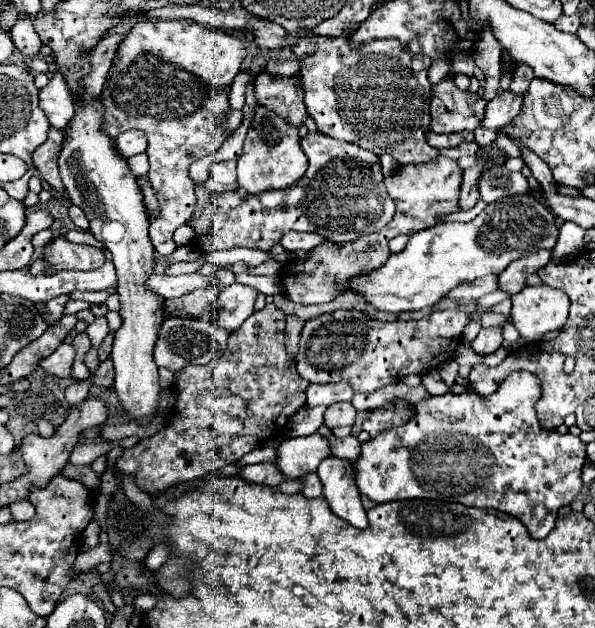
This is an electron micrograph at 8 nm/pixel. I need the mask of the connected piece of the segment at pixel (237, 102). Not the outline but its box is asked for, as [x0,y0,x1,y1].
[229,68,251,110]

